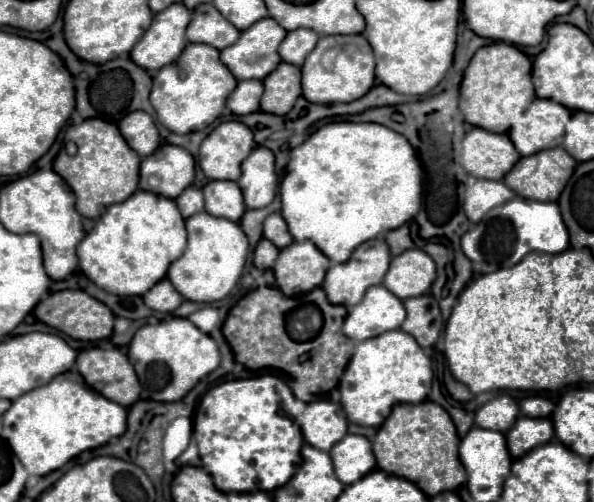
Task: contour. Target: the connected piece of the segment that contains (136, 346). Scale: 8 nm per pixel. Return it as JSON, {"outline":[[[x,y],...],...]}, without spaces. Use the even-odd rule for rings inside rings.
{"outline":[[[168,316],[156,326],[142,326],[130,346],[128,358],[142,382],[142,398],[156,402],[178,402],[182,400],[206,374],[218,368],[220,352],[218,344],[196,328],[188,317]]]}

